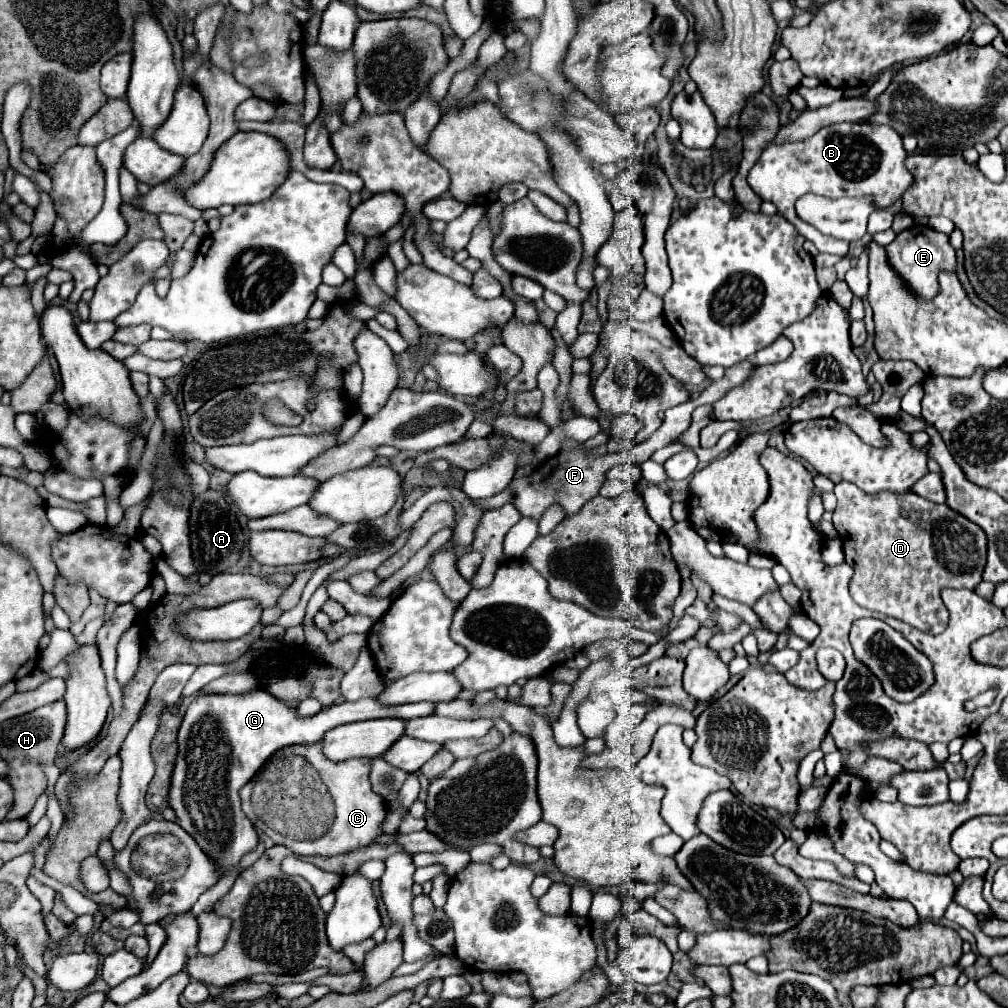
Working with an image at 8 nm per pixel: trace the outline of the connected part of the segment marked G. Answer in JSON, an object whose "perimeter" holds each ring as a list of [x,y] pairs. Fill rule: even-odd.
{"perimeter":[[[266,690],[246,694],[200,694],[188,706],[178,732],[178,758],[172,774],[168,804],[178,816],[178,824],[212,856],[222,874],[236,868],[240,858],[258,844],[252,822],[240,808],[238,790],[252,780],[260,766],[284,746],[314,744],[336,726],[372,718],[412,720],[434,714],[434,704],[380,704],[376,698],[358,702],[340,702],[320,710],[314,716],[300,716]]]}

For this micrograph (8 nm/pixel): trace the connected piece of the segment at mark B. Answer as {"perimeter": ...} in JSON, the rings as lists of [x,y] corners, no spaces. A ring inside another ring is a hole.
{"perimeter":[[[842,122],[822,128],[802,142],[768,146],[750,170],[750,188],[762,200],[774,202],[778,212],[804,236],[804,220],[800,220],[794,210],[794,202],[800,196],[808,192],[826,198],[873,195],[878,210],[888,208],[900,200],[902,192],[912,184],[912,174],[904,166],[906,156],[902,136],[896,134],[894,128]]]}

